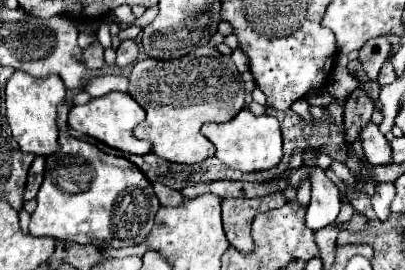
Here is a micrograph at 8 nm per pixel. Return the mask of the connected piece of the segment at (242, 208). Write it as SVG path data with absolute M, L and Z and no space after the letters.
M223 199L223 229L229 243L241 253L253 251L251 223L261 211L261 199Z

